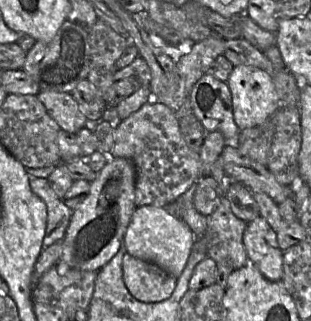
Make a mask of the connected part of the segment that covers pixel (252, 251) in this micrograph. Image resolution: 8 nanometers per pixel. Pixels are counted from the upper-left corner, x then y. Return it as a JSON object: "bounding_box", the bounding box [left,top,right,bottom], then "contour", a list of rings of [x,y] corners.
{"bounding_box":[243,216,284,281],"contour":[[[262,216],[247,223],[243,243],[249,260],[266,279],[282,281],[284,251],[279,247],[276,232]]]}

